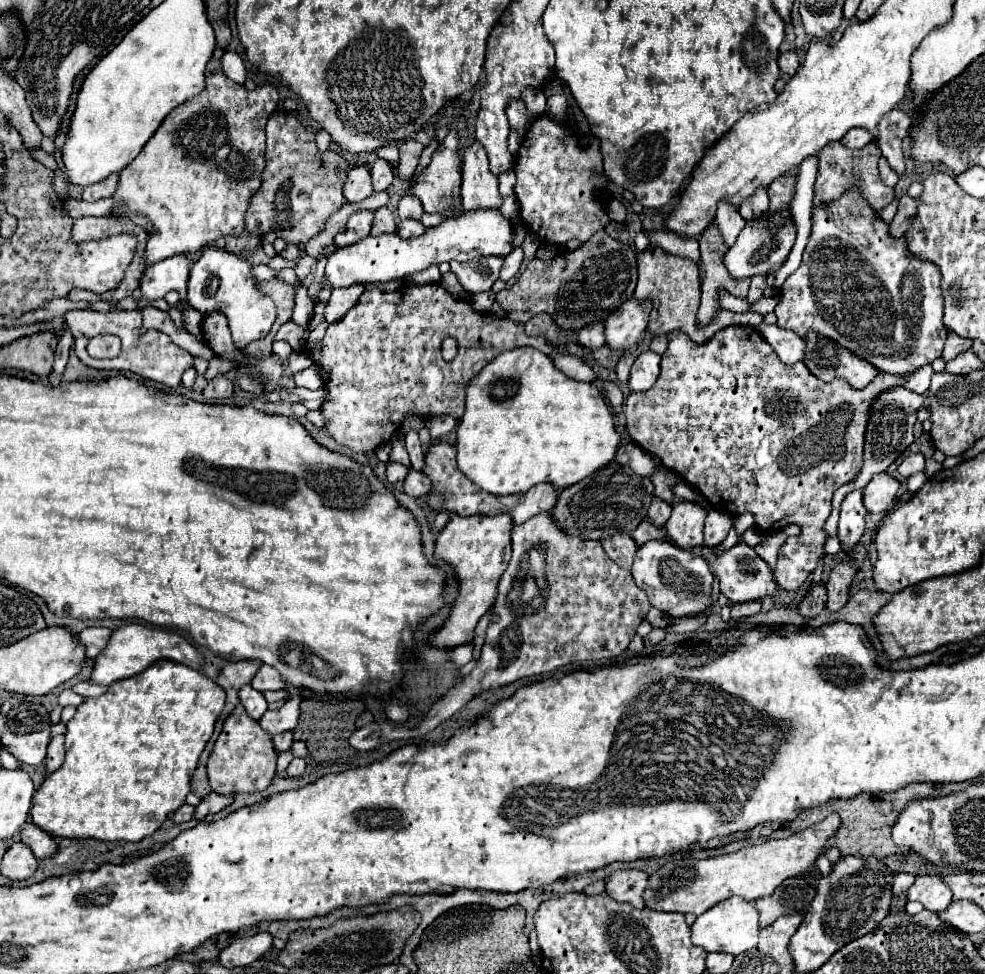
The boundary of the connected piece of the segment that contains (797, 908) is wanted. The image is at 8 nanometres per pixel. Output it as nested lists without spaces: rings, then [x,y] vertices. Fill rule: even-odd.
[[[790,878],[786,884],[780,884],[772,896],[756,900],[760,912],[760,926],[770,926],[778,916],[784,914],[804,916],[814,896],[814,886],[810,886],[804,878]]]

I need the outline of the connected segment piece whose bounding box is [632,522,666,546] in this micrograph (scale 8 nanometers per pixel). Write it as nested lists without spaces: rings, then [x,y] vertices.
[[[640,524],[634,532],[632,532],[632,538],[634,538],[634,542],[638,544],[638,546],[642,546],[644,542],[648,542],[648,540],[654,540],[654,538],[666,538],[666,534],[664,534],[664,530],[658,530],[656,526],[652,526],[652,524]]]

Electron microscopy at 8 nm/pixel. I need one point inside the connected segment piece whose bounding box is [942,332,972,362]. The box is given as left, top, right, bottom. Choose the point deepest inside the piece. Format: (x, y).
(955, 345)

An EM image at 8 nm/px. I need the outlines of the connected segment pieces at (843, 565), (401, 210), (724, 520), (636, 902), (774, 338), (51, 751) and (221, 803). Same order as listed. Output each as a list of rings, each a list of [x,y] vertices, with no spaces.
[[[850,558],[850,562],[840,562],[834,566],[830,580],[826,584],[826,590],[828,590],[826,608],[828,610],[840,610],[848,602],[848,588],[856,574],[856,568],[858,566],[856,566],[854,558]]]
[[[404,196],[398,204],[398,216],[404,220],[404,218],[412,218],[412,220],[420,220],[424,214],[422,210],[422,204],[418,202],[416,196]]]
[[[710,510],[706,516],[706,522],[704,522],[704,546],[716,548],[718,544],[722,544],[722,540],[730,532],[732,524],[734,524],[734,520],[730,514],[726,514],[722,510]]]
[[[616,870],[606,878],[606,894],[618,902],[628,902],[634,908],[642,908],[642,892],[648,884],[648,874],[640,870]]]
[[[760,324],[760,328],[764,328],[764,338],[768,340],[768,344],[774,346],[778,358],[784,364],[794,364],[804,358],[804,340],[798,334],[790,330],[780,330],[776,324]]]
[[[54,736],[50,740],[50,744],[48,744],[44,776],[50,776],[52,770],[58,770],[62,766],[62,760],[64,760],[64,738],[62,736]]]
[[[208,794],[200,804],[198,804],[198,808],[196,808],[196,814],[194,814],[194,818],[196,820],[202,820],[202,818],[206,818],[208,814],[216,814],[216,812],[220,812],[222,808],[226,808],[228,804],[232,804],[234,802],[234,794]]]

